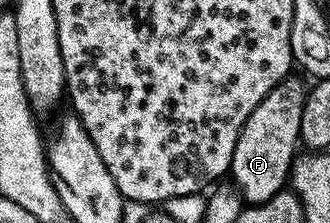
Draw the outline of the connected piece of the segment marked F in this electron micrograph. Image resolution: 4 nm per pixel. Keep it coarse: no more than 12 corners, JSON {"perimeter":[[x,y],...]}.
{"perimeter":[[295,76],[253,108],[230,181],[253,206],[288,185],[305,86]]}

